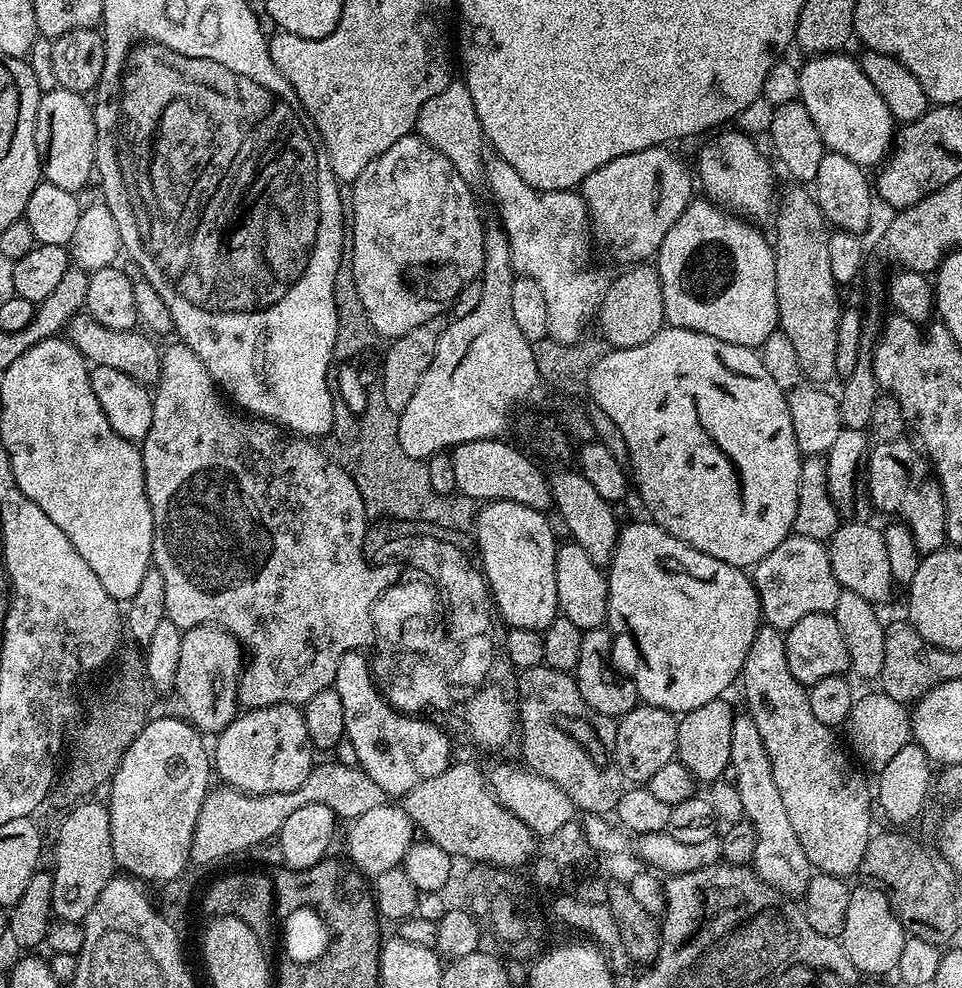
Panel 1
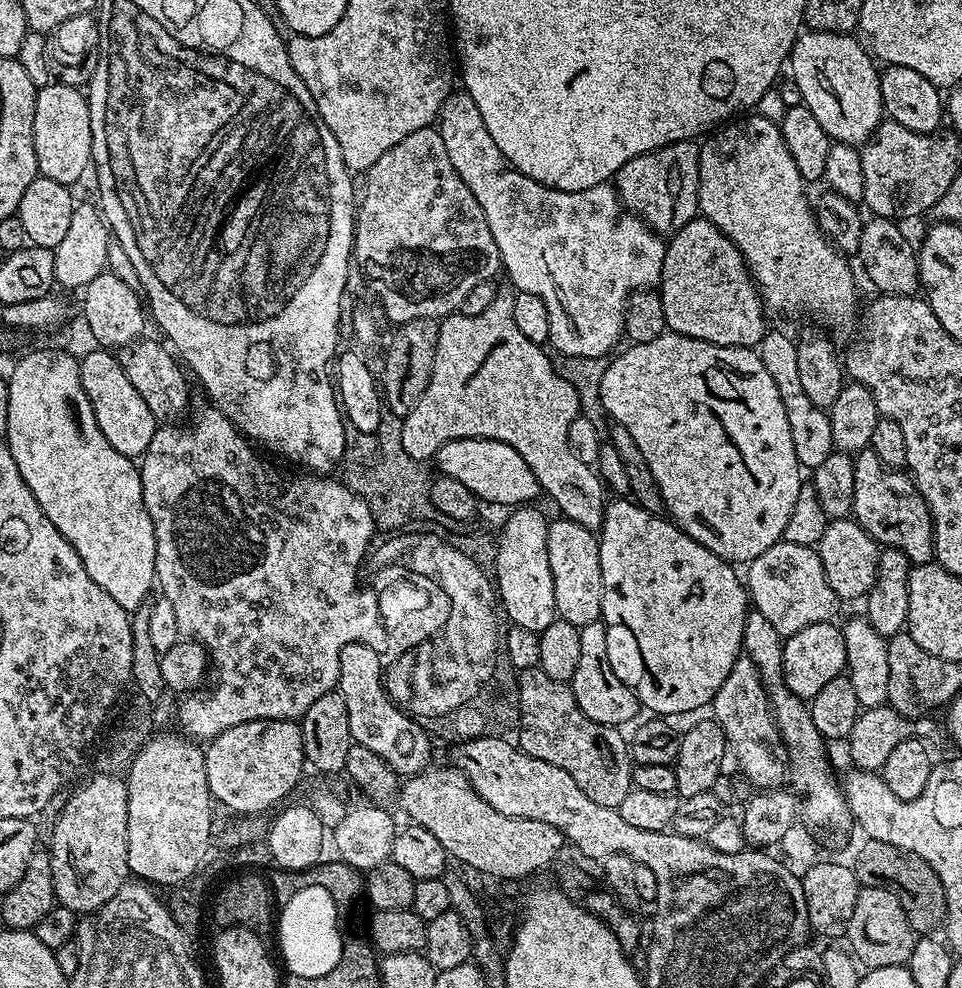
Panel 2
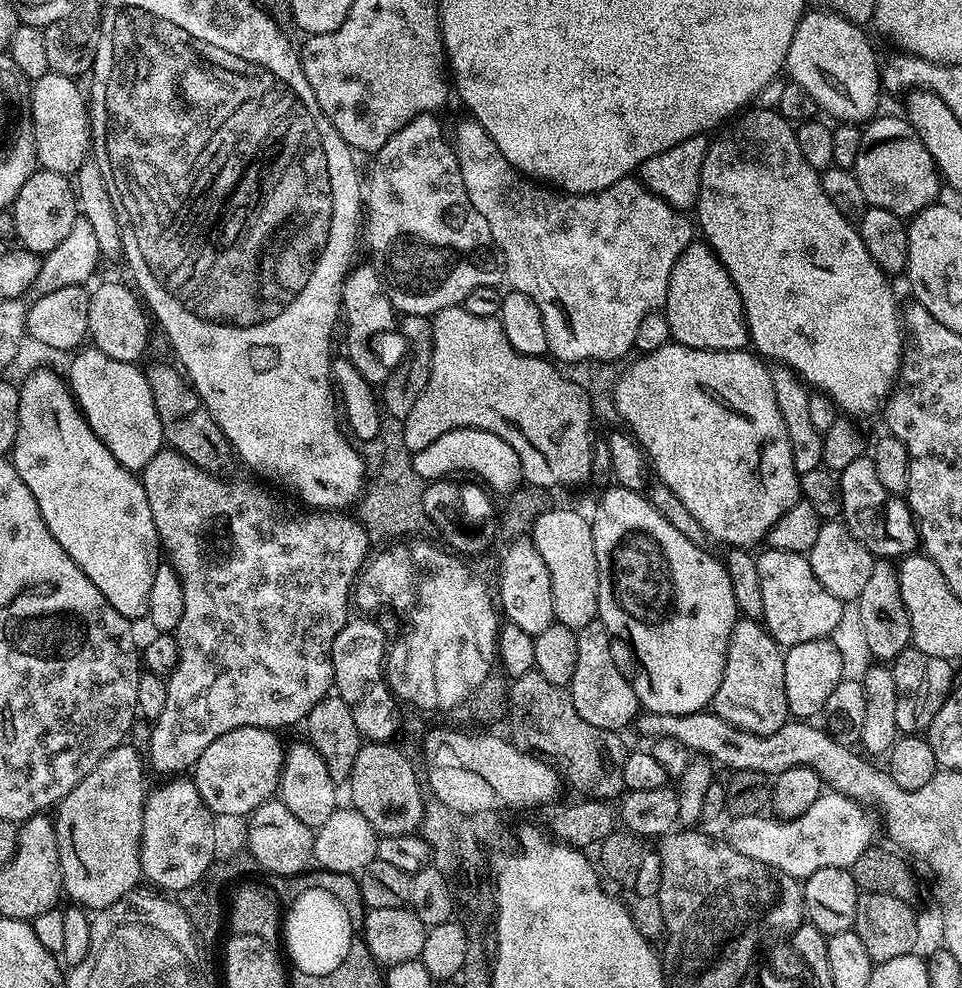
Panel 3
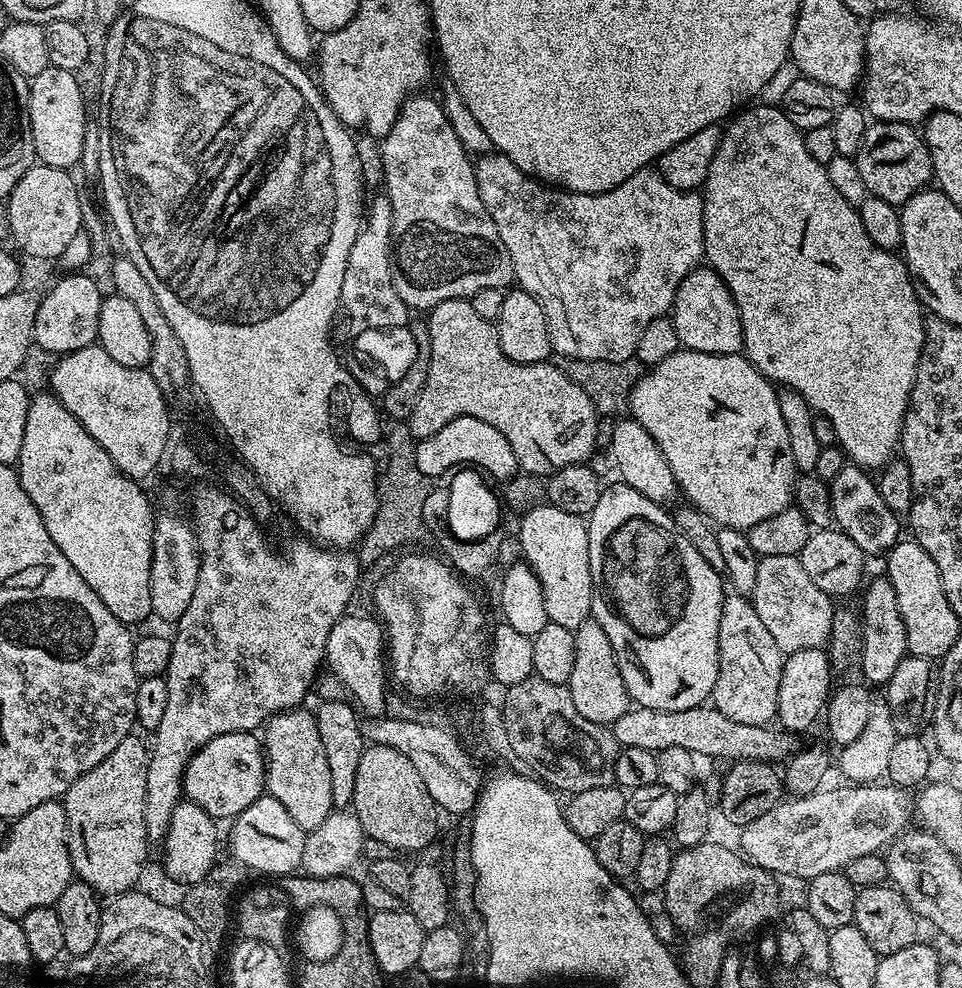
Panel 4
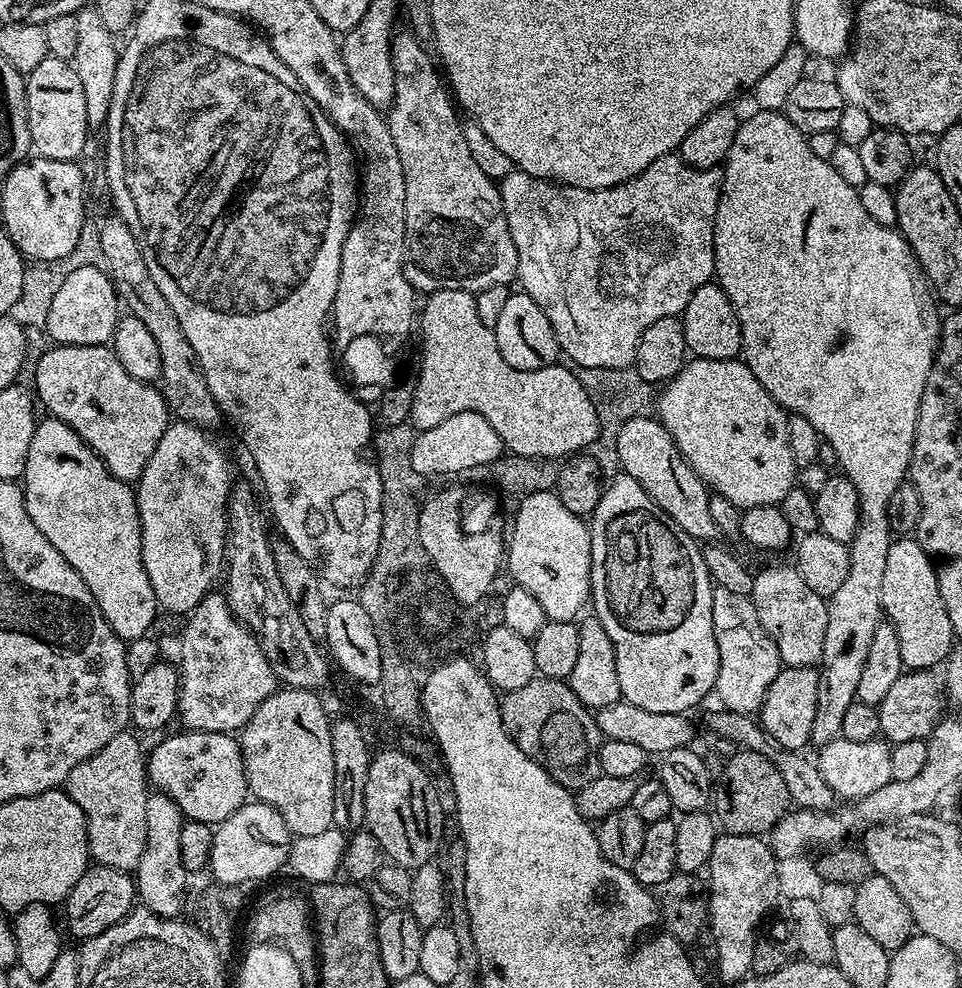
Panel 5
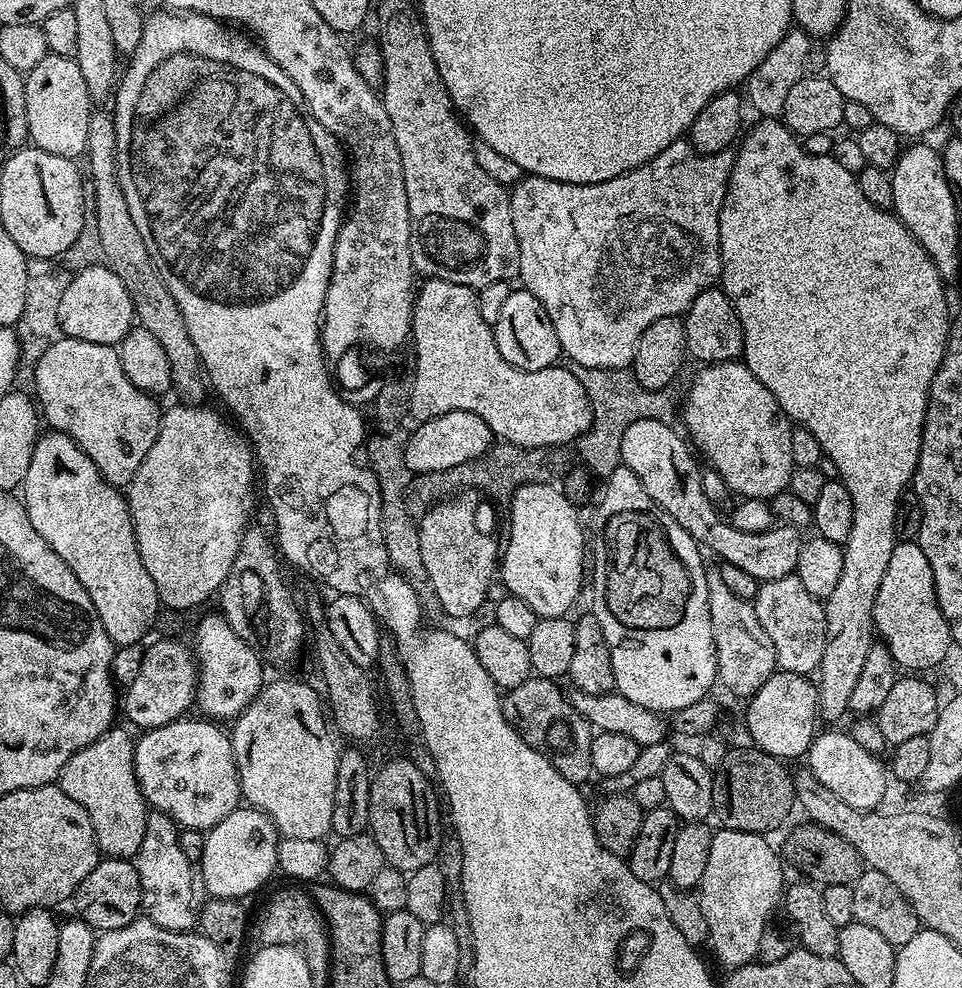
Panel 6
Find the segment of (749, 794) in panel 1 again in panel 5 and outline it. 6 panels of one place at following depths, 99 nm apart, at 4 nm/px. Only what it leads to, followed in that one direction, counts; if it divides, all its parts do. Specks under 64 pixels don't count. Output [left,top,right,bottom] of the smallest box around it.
[712,587,781,716]

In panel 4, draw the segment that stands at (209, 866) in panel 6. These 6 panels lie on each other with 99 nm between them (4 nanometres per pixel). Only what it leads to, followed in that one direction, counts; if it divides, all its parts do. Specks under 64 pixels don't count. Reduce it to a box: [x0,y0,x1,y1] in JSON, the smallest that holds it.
[226,794,305,878]

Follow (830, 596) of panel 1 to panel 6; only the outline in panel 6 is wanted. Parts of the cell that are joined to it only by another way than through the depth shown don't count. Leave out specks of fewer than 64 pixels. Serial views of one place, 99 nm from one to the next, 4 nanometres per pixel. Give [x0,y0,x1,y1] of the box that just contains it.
[754,575,826,676]

